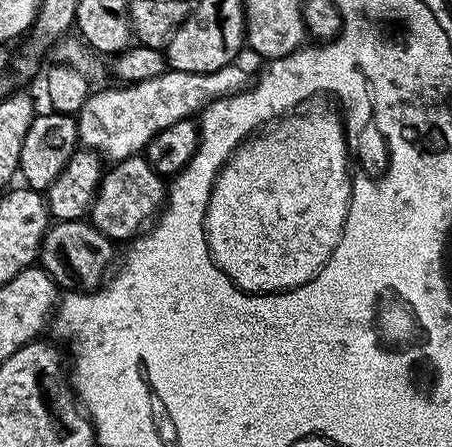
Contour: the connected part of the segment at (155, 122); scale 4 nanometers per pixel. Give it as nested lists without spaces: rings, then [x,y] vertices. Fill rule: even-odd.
[[[231,63],[211,73],[189,73],[166,69],[149,80],[114,86],[90,93],[77,113],[77,135],[80,145],[99,153],[111,162],[121,162],[144,151],[155,135],[171,124],[194,117],[214,100],[237,94],[248,87],[246,72]]]

